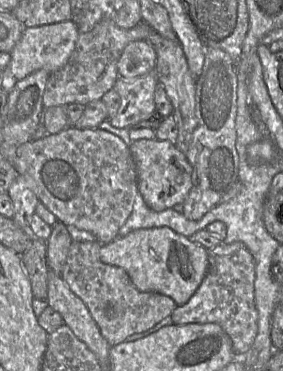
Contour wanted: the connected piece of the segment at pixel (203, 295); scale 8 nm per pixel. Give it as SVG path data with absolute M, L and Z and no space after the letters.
M221 242L208 250L207 272L191 298L177 305L170 315L177 325L216 323L229 336L236 355L245 354L258 331L258 312L254 298L255 261L242 242Z

